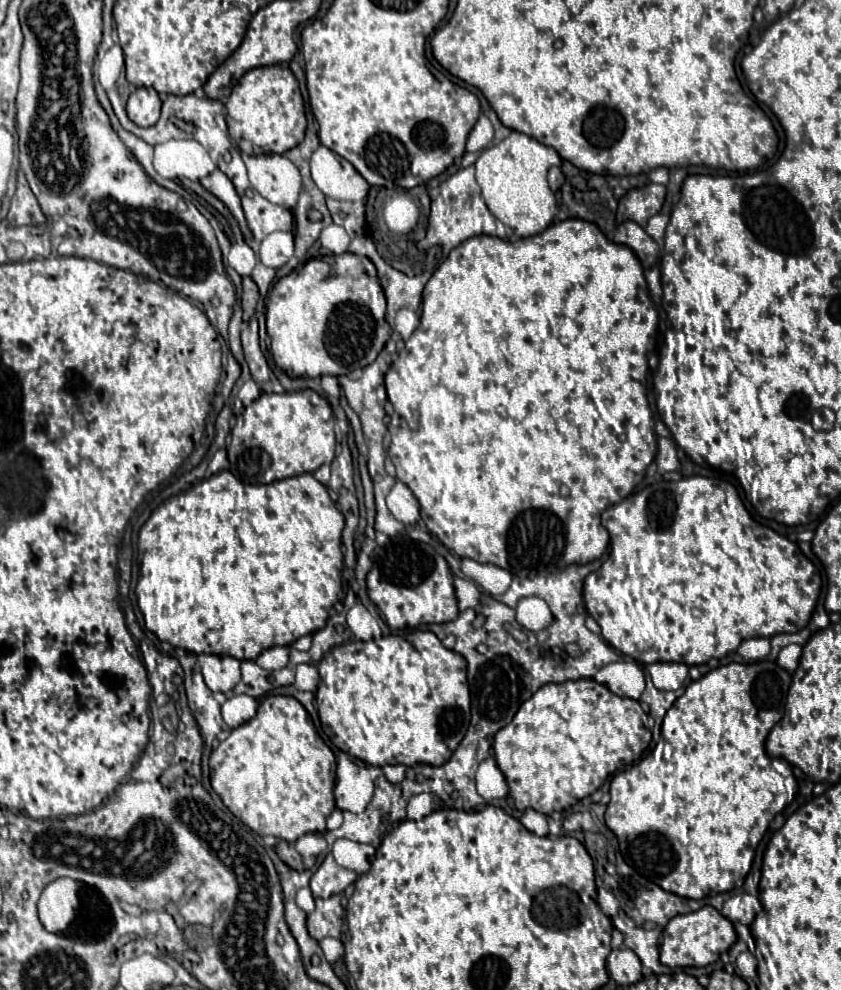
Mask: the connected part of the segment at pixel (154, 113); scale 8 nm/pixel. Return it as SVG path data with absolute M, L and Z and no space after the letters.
M136 88L128 98L126 112L134 124L138 124L142 128L150 128L160 118L160 106L162 106L162 102L160 102L160 96L156 90Z

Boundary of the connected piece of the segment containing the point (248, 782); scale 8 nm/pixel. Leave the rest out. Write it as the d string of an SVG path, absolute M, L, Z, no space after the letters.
M266 696L258 706L256 716L234 728L210 756L210 782L224 806L256 834L270 834L286 842L294 842L310 832L326 832L326 818L336 808L332 794L334 780L336 756L318 736L304 706L292 696Z

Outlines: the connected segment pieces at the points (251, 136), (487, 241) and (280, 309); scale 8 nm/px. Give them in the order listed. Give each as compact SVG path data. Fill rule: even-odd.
M282 64L248 70L226 102L226 122L232 142L246 154L282 154L304 140L306 116L298 80Z
M564 220L536 236L514 242L494 236L474 236L454 248L436 268L424 288L420 326L406 340L398 360L386 374L386 392L394 410L387 425L392 438L387 453L396 466L396 478L418 498L420 516L428 532L450 552L480 564L496 564L520 578L556 574L564 566L594 562L606 552L610 536L600 524L602 512L610 504L622 502L640 484L658 450L647 399L647 356L654 348L658 312L646 288L644 270L636 254L628 246L606 240L598 226L586 220ZM562 486L568 488L568 494L562 494Z
M350 252L334 256L332 260L310 260L306 266L280 278L269 292L265 316L268 336L272 340L272 359L290 378L316 378L324 374L342 376L356 368L364 368L376 360L392 332L386 322L386 298L380 288L376 267L368 258Z

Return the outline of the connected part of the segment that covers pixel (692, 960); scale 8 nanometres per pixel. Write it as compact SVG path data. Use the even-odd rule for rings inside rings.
M704 906L690 914L674 916L664 928L664 940L660 946L660 962L670 968L686 968L686 966L708 966L720 958L736 942L734 926L728 918L724 918L716 908Z

